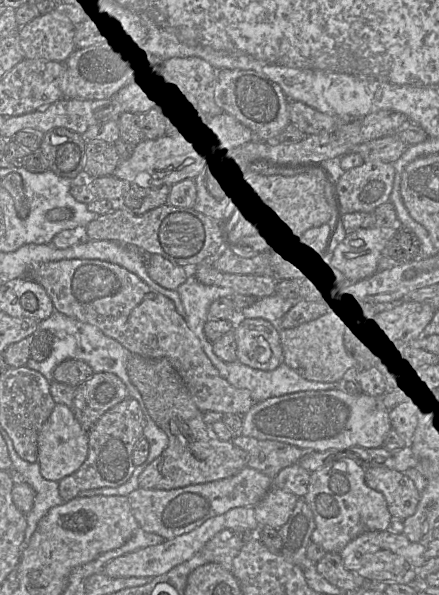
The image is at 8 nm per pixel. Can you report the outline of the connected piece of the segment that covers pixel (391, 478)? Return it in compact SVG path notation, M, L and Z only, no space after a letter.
M383 466L365 467L365 482L383 494L392 516L405 520L416 512L421 493L403 472Z

